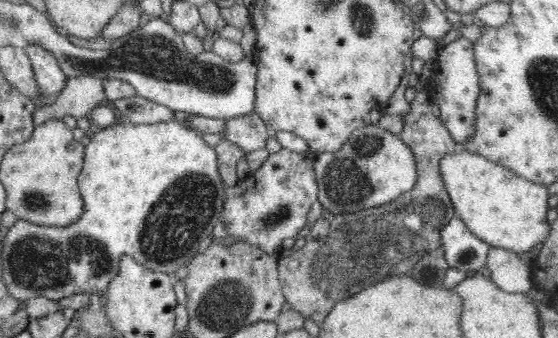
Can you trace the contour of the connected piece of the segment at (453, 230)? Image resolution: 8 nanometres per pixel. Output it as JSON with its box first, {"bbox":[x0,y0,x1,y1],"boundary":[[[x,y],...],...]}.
{"bbox":[438,218,491,275],"boundary":[[[452,218],[440,229],[438,244],[443,246],[449,268],[458,269],[468,275],[484,273],[491,246],[472,234],[460,218]]]}

